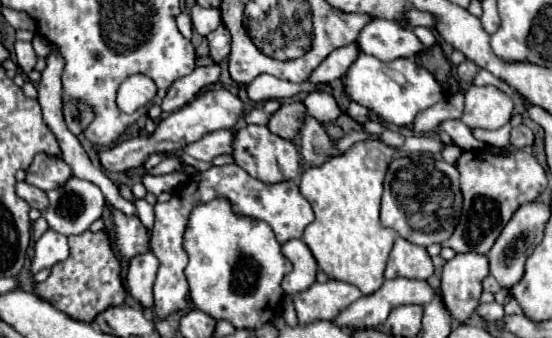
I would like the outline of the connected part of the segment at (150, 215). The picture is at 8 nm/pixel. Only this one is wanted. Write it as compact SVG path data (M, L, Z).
M136 200L134 204L136 204L136 208L138 208L138 218L140 218L140 222L146 226L148 236L150 236L150 230L152 230L152 224L154 224L154 208L152 208L146 200Z

